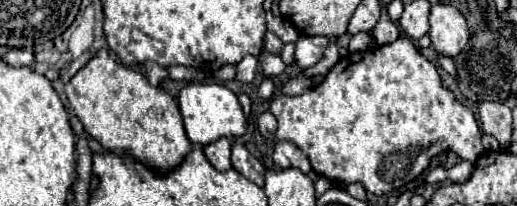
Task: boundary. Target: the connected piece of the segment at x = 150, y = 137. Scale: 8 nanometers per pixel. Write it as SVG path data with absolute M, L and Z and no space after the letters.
M99 49L91 61L65 85L69 107L85 131L107 151L129 153L133 159L157 169L171 171L193 149L183 133L177 101L159 87L153 87L139 71L121 65L107 49Z

